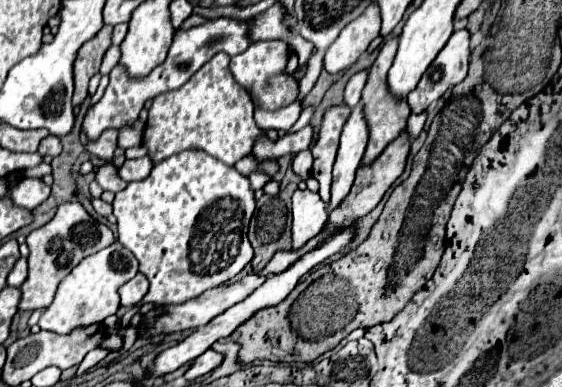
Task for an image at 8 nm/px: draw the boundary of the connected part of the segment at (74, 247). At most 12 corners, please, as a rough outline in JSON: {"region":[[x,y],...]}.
{"region":[[80,202],[26,244],[19,311],[46,308],[60,280],[114,242]]}

